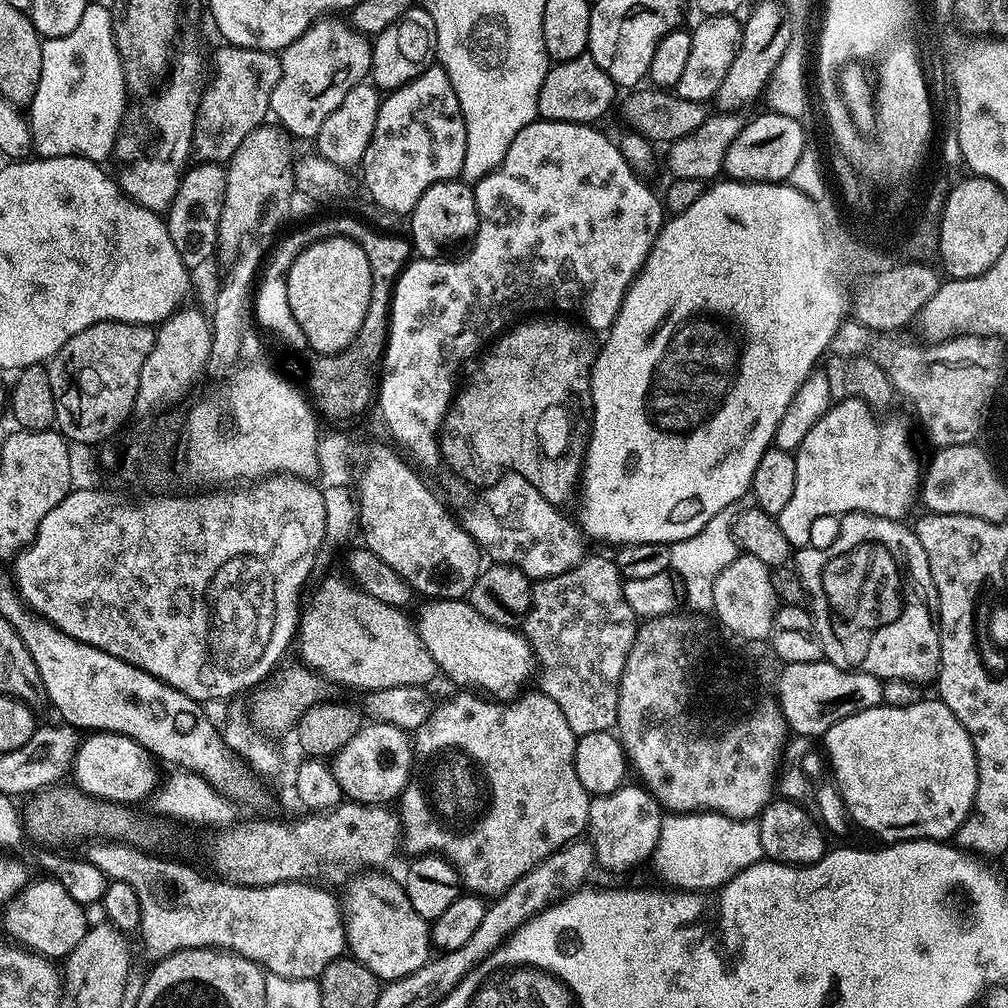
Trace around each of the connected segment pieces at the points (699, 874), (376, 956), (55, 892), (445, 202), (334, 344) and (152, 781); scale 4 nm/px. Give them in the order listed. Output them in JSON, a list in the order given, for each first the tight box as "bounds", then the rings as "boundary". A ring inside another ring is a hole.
[{"bounds":[650,812,764,892],"boundary":[[[693,812],[668,814],[661,819],[658,846],[652,852],[650,864],[656,867],[656,872],[665,880],[665,885],[685,892],[698,892],[715,890],[735,878],[742,870],[761,863],[764,859],[760,825],[755,819],[732,820],[729,816],[719,816],[717,812]]]},{"bounds":[342,870,430,982],"boundary":[[[364,870],[344,888],[342,896],[342,915],[344,918],[344,938],[349,953],[360,963],[365,964],[381,982],[397,980],[414,970],[418,970],[430,959],[430,924],[410,906],[410,898],[406,898],[404,885],[399,879],[391,880],[383,876],[380,870]]]},{"bounds":[3,879,90,958],"boundary":[[[33,879],[13,900],[8,901],[3,909],[4,928],[13,941],[33,952],[39,952],[41,956],[66,958],[74,946],[82,942],[90,927],[90,919],[84,913],[87,912],[85,905],[74,902],[74,898],[66,894],[66,886],[62,886],[59,879],[51,879]]]},{"bounds":[410,178,480,258],"boundary":[[[457,178],[438,182],[418,198],[418,206],[410,213],[412,220],[412,236],[410,243],[415,255],[420,258],[440,258],[451,248],[459,244],[467,245],[476,239],[476,231],[480,225],[480,215],[476,205],[476,194],[473,185]]]},{"bounds":[286,235,372,356],"boundary":[[[325,235],[323,239],[309,248],[301,247],[288,271],[286,298],[302,334],[306,334],[308,348],[322,356],[335,356],[354,343],[364,325],[372,289],[370,258],[350,238]]]},{"bounds":[74,732,158,806],"boundary":[[[98,732],[87,735],[80,743],[76,752],[74,782],[91,796],[112,800],[115,804],[136,806],[139,800],[148,795],[151,797],[157,791],[156,767],[158,764],[154,757],[130,737],[121,736],[119,732]]]}]

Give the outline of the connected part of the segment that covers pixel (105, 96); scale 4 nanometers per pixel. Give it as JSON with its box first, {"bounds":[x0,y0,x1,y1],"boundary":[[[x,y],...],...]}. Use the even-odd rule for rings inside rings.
{"bounds":[28,2,128,163],"boundary":[[[90,2],[70,34],[45,39],[42,46],[42,74],[28,106],[33,153],[41,159],[82,156],[103,163],[115,149],[128,98],[121,58],[113,41],[111,9]]]}

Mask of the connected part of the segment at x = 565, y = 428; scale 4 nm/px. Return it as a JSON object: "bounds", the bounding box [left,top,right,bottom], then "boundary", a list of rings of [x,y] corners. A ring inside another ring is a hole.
{"bounds":[440,314,598,506],"boundary":[[[556,314],[521,319],[479,357],[480,365],[465,384],[463,381],[440,425],[440,460],[454,475],[461,476],[468,484],[487,486],[505,472],[517,472],[533,483],[551,504],[564,506],[571,496],[573,499],[584,467],[584,453],[588,450],[592,364],[598,344],[592,341],[593,333],[587,327],[571,322],[576,323]]]}

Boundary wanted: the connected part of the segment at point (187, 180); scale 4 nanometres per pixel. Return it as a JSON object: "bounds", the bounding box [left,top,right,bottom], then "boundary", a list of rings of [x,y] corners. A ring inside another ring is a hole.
{"bounds":[166,162,226,270],"boundary":[[[211,162],[192,165],[180,177],[180,185],[166,213],[166,223],[170,242],[174,242],[174,250],[178,250],[178,258],[182,258],[188,269],[196,270],[211,258],[212,252],[214,256],[217,249],[217,224],[226,192],[226,168],[224,164]]]}

